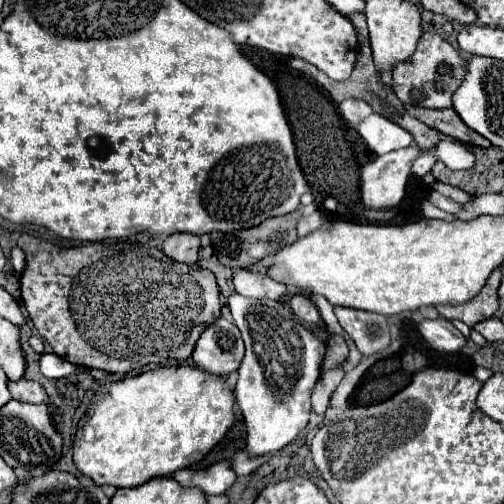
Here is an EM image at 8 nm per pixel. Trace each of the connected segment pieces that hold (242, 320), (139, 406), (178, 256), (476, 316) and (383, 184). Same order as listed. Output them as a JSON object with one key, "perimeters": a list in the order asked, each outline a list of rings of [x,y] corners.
{"perimeters":[[[[231,294],[229,310],[245,342],[245,358],[235,386],[247,428],[245,452],[249,456],[269,456],[293,442],[309,422],[309,396],[319,380],[325,346],[305,326],[319,320],[319,312],[307,296],[293,296],[287,302],[261,302],[241,294]]],[[[187,364],[161,366],[133,378],[127,376],[117,382],[105,382],[91,398],[85,420],[79,422],[73,442],[75,466],[97,486],[113,484],[117,488],[135,488],[153,478],[169,476],[175,470],[201,462],[225,438],[235,424],[233,406],[233,388],[225,378]]],[[[173,234],[163,242],[165,256],[185,264],[197,262],[197,250],[199,250],[199,236],[193,234]]],[[[495,270],[487,284],[483,286],[483,290],[469,302],[459,304],[459,306],[437,306],[439,314],[447,320],[461,320],[467,326],[475,326],[477,322],[483,322],[487,318],[493,318],[495,312],[499,310],[499,296],[497,296],[497,288],[501,282],[503,274],[501,270]]],[[[413,144],[403,150],[379,156],[361,168],[361,200],[365,208],[389,210],[397,206],[397,188],[405,188],[419,148]]]]}

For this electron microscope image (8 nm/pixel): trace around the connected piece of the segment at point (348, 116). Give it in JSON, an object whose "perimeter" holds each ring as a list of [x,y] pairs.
{"perimeter":[[[357,98],[343,100],[343,102],[338,105],[338,109],[351,126],[359,126],[359,122],[361,122],[363,118],[367,118],[369,114],[373,114],[371,106],[369,106],[365,100],[357,100]]]}

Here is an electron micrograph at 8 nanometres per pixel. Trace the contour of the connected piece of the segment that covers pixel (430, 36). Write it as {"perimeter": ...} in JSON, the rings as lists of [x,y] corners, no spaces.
{"perimeter":[[[425,32],[417,42],[415,54],[407,62],[395,66],[393,88],[403,104],[441,110],[453,106],[453,92],[457,92],[461,78],[465,78],[465,58],[439,34]]]}

